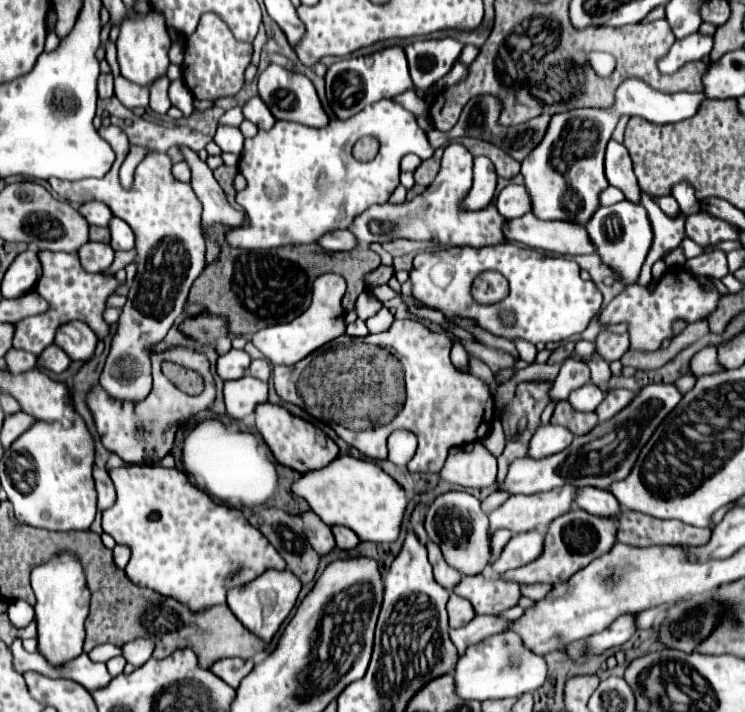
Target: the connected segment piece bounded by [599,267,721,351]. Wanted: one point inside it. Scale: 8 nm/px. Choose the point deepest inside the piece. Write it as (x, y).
(678, 295)

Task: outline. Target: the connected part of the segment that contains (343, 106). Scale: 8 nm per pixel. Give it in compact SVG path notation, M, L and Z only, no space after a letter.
M389 47L367 57L341 59L327 69L325 81L327 81L327 101L337 119L349 119L355 113L363 111L367 105L381 99L393 99L413 87L405 61L405 51L401 47Z

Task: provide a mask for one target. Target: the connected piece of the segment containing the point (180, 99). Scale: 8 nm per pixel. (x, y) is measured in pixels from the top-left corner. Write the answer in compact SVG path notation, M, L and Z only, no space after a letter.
M181 79L171 81L171 85L169 85L169 99L171 99L171 105L175 105L177 109L183 111L183 115L191 115L195 111L193 95L187 89L187 85L183 85Z

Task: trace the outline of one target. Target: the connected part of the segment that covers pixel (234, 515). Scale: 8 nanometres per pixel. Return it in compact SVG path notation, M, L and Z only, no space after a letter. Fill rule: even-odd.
M125 465L111 469L109 477L117 489L117 501L113 507L103 511L103 531L109 533L119 545L131 549L131 559L125 573L131 581L135 581L135 585L155 589L155 593L163 593L165 597L175 597L175 601L187 605L187 609L203 613L203 609L211 609L211 605L223 605L225 593L231 587L249 583L267 569L285 569L283 557L263 537L263 533L259 533L259 529L249 525L241 509L215 503L207 493L191 485L185 473L165 469L161 465ZM151 513L159 513L159 519L153 521ZM235 569L239 569L239 575L231 581L229 573Z

